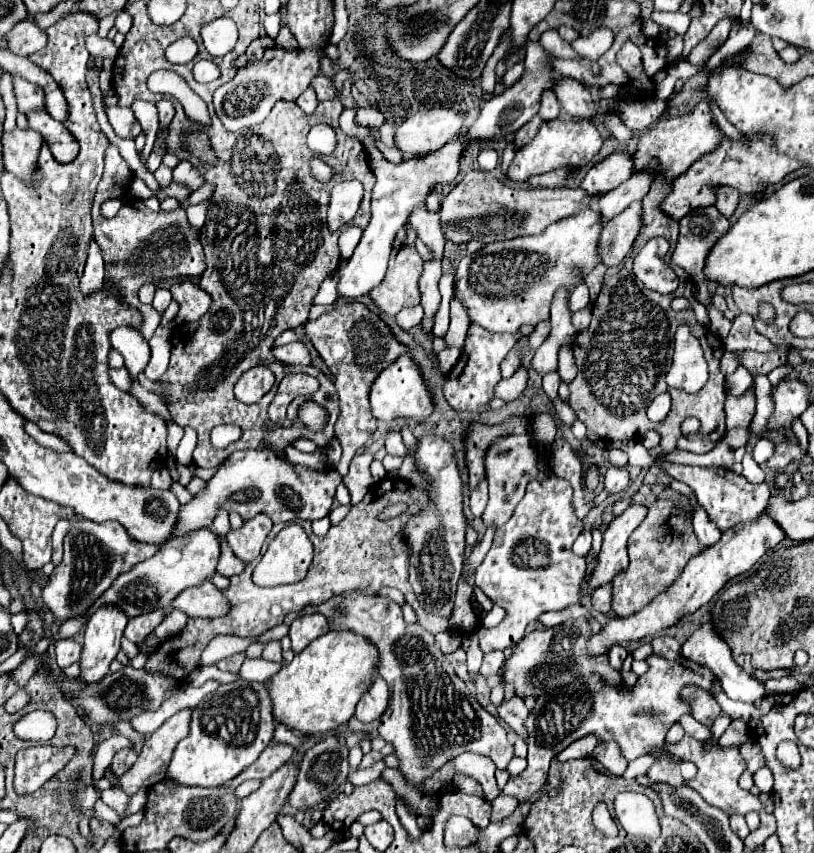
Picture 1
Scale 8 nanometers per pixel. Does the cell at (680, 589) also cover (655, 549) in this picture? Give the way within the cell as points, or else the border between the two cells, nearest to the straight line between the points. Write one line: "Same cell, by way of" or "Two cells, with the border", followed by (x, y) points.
Two cells, with the border (645, 607), (653, 598), (657, 597), (657, 594), (661, 594), (663, 590), (666, 590), (682, 574), (687, 562), (691, 558), (698, 556), (702, 549)

